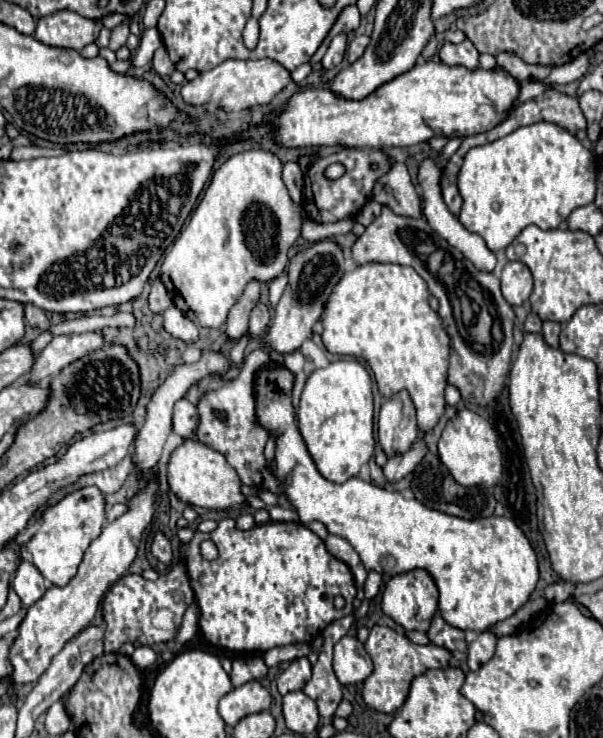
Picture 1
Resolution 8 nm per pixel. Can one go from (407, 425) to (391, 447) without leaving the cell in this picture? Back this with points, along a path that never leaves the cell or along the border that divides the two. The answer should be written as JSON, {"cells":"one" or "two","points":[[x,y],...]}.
{"cells":"one","points":[[403,440]]}

